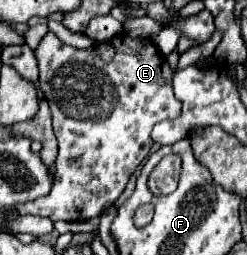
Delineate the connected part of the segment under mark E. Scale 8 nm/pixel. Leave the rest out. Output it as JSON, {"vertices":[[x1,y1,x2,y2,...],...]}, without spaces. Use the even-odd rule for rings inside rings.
{"vertices":[[47,32,35,48,35,56,39,62,39,88,43,90,53,114,59,154,55,160,51,192,41,200,19,206,19,214,49,216,55,222,85,222,97,218,109,202,117,202,129,176,149,154,153,144,153,126,165,118,175,118,181,114,181,102,175,98,171,88,173,70,155,48,153,40,131,40,129,34,119,34,91,50,77,50,63,44,53,32]]}

